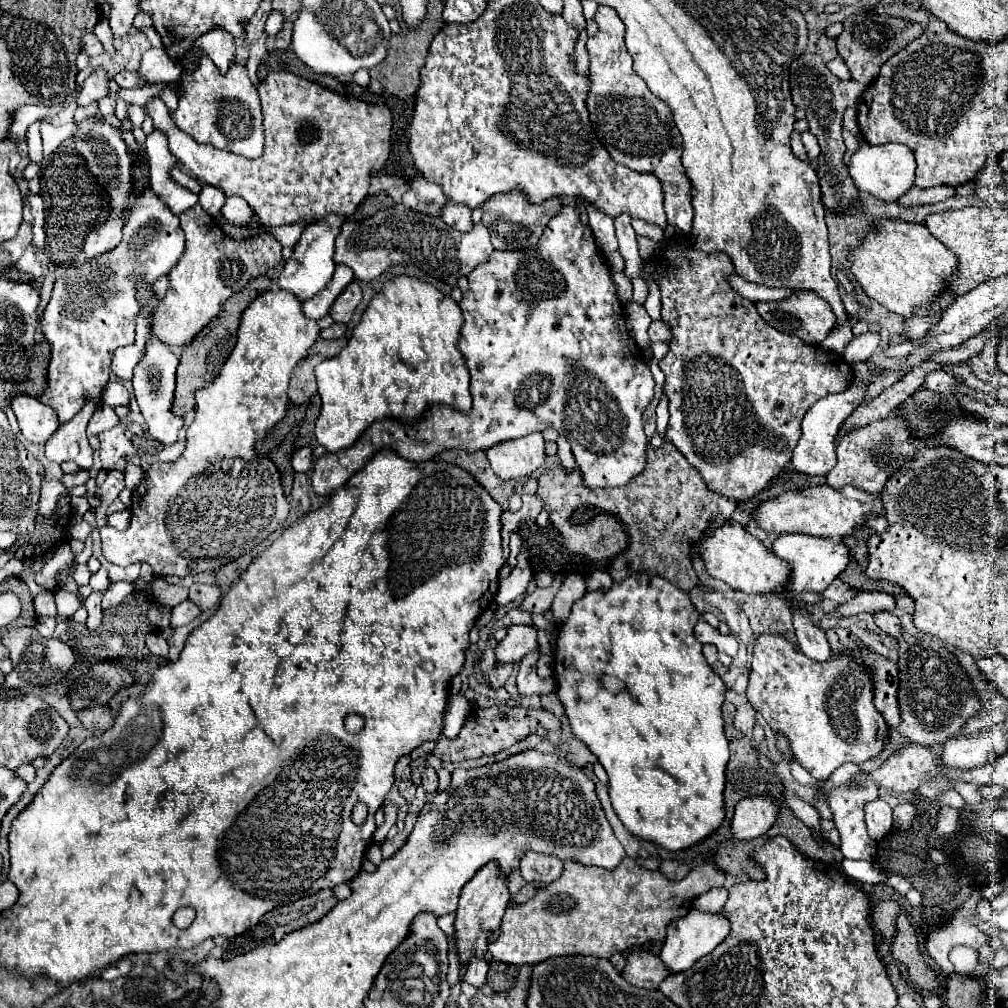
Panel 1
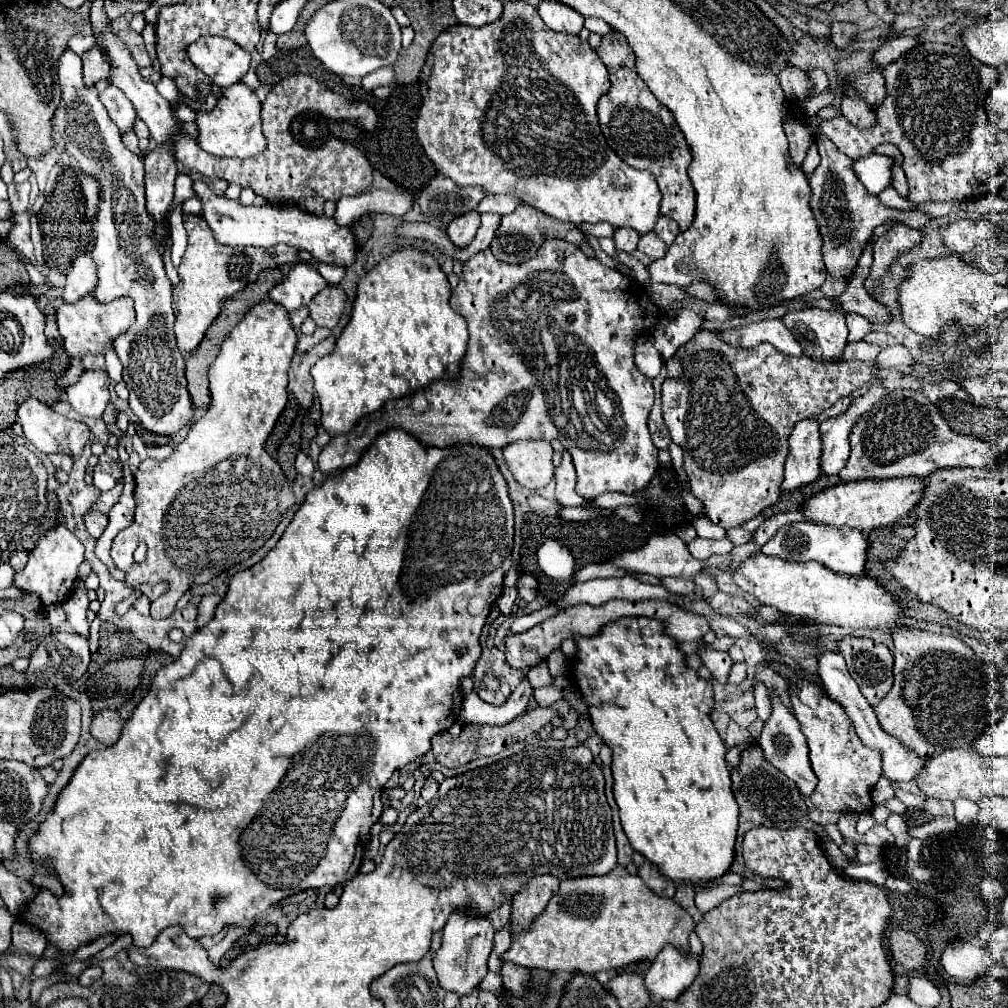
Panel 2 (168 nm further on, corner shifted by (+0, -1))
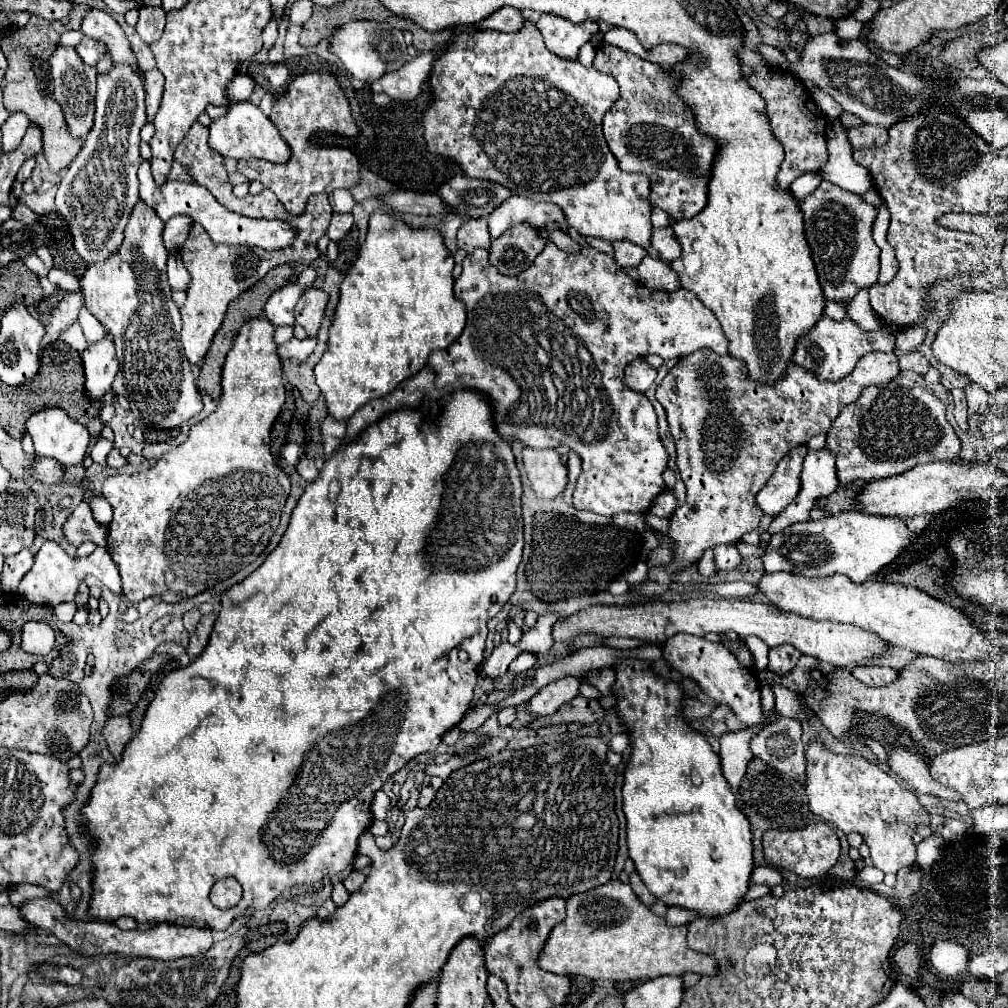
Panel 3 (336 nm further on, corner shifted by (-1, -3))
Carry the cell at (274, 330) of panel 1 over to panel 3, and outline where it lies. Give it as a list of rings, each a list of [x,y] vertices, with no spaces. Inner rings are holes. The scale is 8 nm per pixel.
[[[265,317],[249,319],[227,353],[221,379],[223,391],[215,413],[195,423],[187,441],[167,451],[151,469],[105,479],[103,495],[113,507],[107,549],[119,567],[123,597],[127,601],[137,603],[145,597],[157,595],[167,603],[179,603],[185,597],[193,597],[253,563],[277,531],[291,483],[275,465],[269,451],[271,425],[285,403],[283,365],[273,335],[275,325],[271,321]],[[193,493],[199,493],[199,503],[185,503]]]

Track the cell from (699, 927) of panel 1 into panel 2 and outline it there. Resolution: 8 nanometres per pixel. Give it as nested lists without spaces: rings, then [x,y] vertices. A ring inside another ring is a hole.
[[[672,945],[664,947],[664,951],[650,965],[650,971],[644,975],[644,985],[650,995],[652,1005],[660,1005],[662,1001],[672,1001],[686,991],[694,977],[698,975],[700,961],[690,953],[680,953]]]

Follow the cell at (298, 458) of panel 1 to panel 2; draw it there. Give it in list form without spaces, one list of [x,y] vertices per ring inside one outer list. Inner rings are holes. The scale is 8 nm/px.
[[[298,453],[294,465],[296,465],[296,471],[300,475],[306,475],[306,477],[312,477],[314,475],[314,463],[312,463],[312,459],[306,453]]]

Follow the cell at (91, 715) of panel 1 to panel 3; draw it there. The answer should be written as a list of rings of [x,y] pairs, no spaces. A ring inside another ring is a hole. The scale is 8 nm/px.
[[[109,717],[103,727],[103,737],[115,759],[121,759],[125,743],[133,737],[129,717]]]

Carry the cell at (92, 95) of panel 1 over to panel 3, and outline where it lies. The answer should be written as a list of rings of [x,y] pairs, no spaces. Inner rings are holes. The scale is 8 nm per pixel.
[[[83,37],[83,41],[75,47],[79,57],[83,59],[85,65],[97,65],[97,61],[105,55],[105,45],[101,45],[99,41],[93,41],[89,37]]]

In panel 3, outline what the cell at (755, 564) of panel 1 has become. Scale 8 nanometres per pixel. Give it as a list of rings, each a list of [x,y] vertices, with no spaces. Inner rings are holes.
[[[763,573],[757,587],[761,593],[781,611],[793,611],[805,619],[813,621],[835,621],[835,623],[847,623],[861,627],[865,631],[875,633],[891,647],[903,647],[915,653],[933,655],[945,661],[963,661],[963,659],[989,659],[997,661],[997,657],[1005,651],[1003,647],[991,643],[987,635],[983,635],[961,611],[953,609],[949,603],[937,601],[915,587],[907,587],[903,583],[853,583],[849,577],[835,573],[829,577],[803,577],[793,573]]]

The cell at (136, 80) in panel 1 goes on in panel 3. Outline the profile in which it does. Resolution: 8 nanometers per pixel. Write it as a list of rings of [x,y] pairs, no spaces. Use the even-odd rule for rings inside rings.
[[[157,69],[145,71],[145,91],[147,91],[147,121],[151,121],[157,113],[161,93],[163,93],[163,75]]]

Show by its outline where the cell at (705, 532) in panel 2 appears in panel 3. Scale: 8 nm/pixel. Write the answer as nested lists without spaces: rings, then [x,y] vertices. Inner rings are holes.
[[[717,545],[713,548],[715,553],[715,567],[717,569],[733,569],[741,563],[741,555],[737,553],[735,545]]]

